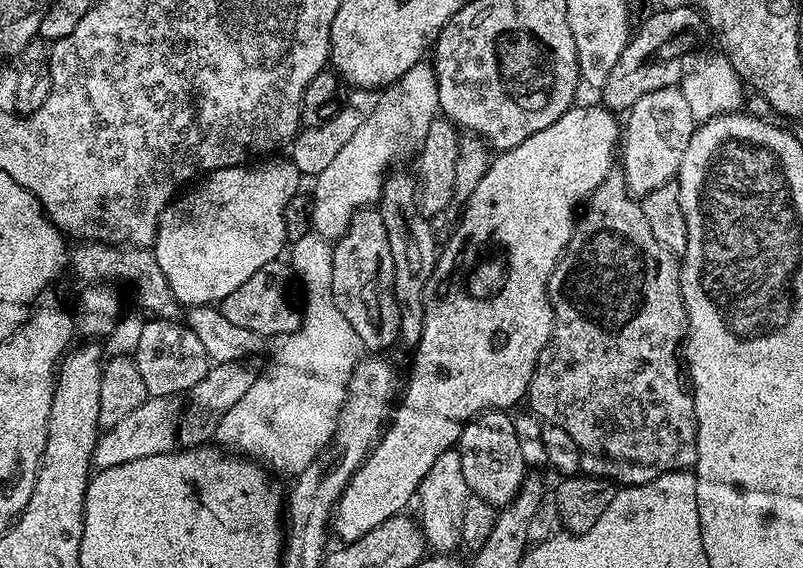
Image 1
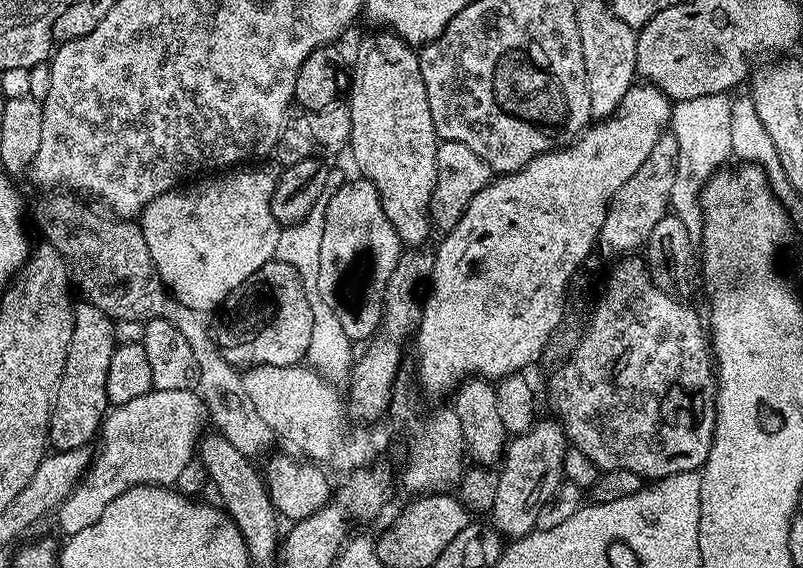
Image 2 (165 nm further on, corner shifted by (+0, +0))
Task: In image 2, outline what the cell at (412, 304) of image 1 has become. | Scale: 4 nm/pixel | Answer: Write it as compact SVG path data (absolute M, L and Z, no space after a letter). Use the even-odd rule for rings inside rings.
M376 30L360 44L360 57L356 60L356 73L352 76L352 93L346 97L352 123L350 153L361 177L369 180L378 190L382 210L398 234L401 245L420 246L431 232L432 191L436 181L436 146L438 137L430 118L430 102L422 82L420 57L417 49L391 30Z

